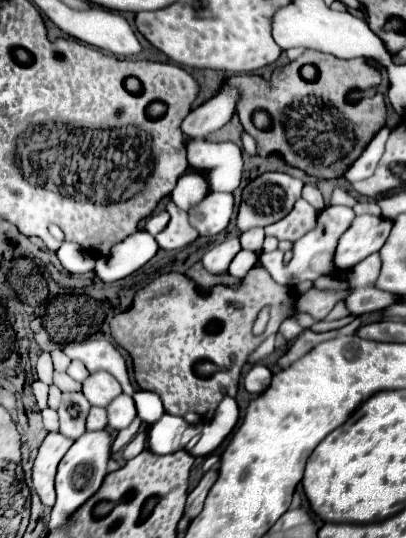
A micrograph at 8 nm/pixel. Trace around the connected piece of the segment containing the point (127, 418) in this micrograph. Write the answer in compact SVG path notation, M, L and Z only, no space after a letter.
M120 394L118 398L114 398L106 406L106 412L108 412L108 426L112 430L122 430L136 418L134 400L128 394Z

